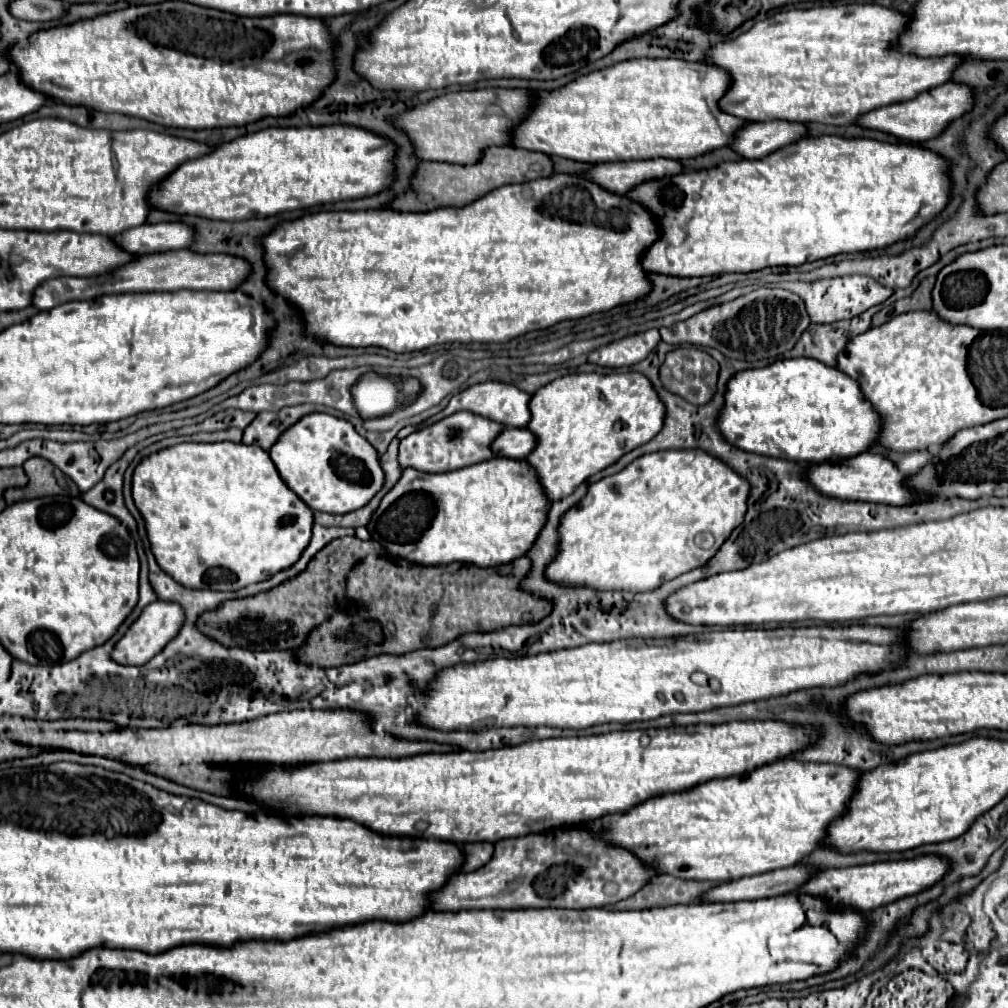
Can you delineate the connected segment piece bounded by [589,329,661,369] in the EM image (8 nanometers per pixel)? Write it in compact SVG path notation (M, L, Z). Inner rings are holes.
M649 329L645 333L625 337L621 341L609 343L601 349L595 349L589 353L589 363L601 365L601 367L631 367L639 361L643 361L661 341L661 335L657 329Z

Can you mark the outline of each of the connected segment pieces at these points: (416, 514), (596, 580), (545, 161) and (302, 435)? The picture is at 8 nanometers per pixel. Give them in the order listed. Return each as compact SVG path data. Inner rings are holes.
M493 457L463 469L429 475L415 469L405 469L395 487L383 497L381 505L375 509L367 531L371 539L381 543L391 557L399 557L419 565L451 565L469 563L477 567L497 567L509 563L527 553L531 541L545 523L549 503L535 483L535 471L527 467L525 461Z
M671 449L639 457L623 471L589 485L587 495L563 515L557 529L557 553L545 567L545 579L561 587L589 587L595 591L653 591L701 567L717 553L727 535L743 521L747 491L749 487L741 475L735 475L723 461L699 451Z
M511 145L489 147L487 155L483 155L483 159L475 165L455 165L455 163L439 163L439 161L437 163L427 161L425 165L419 165L411 189L405 195L399 195L389 207L395 211L433 211L439 207L465 207L497 187L509 183L527 183L539 177L551 177L553 173L555 167L549 155L511 147Z
M311 413L299 419L299 423L291 425L285 435L277 439L269 449L269 455L287 487L313 511L355 511L363 507L383 485L377 451L353 429L349 421L327 413Z

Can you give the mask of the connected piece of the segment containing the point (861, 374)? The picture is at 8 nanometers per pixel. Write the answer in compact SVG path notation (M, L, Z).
M909 311L879 327L871 327L845 345L845 349L837 355L837 369L859 383L865 399L869 399L873 409L879 413L883 431L877 443L881 447L897 453L931 449L945 443L963 427L983 425L1007 417L1007 411L987 411L987 407L979 407L981 401L977 391L971 391L971 383L967 383L967 375L963 375L963 351L967 351L967 343L971 343L975 335L975 328L945 323L933 311Z

